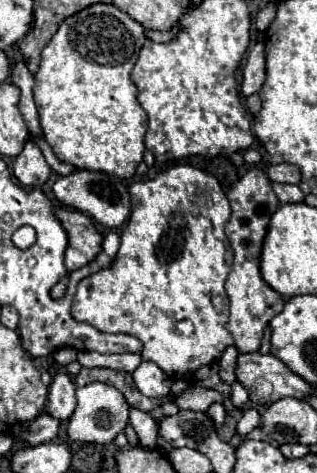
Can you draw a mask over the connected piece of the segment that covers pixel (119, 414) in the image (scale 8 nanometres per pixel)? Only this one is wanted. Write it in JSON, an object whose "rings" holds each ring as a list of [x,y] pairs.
{"rings":[[[88,383],[88,385],[76,389],[76,399],[78,399],[78,407],[68,423],[68,437],[72,441],[106,445],[126,427],[130,407],[126,403],[124,395],[116,387],[106,385],[106,383]]]}

